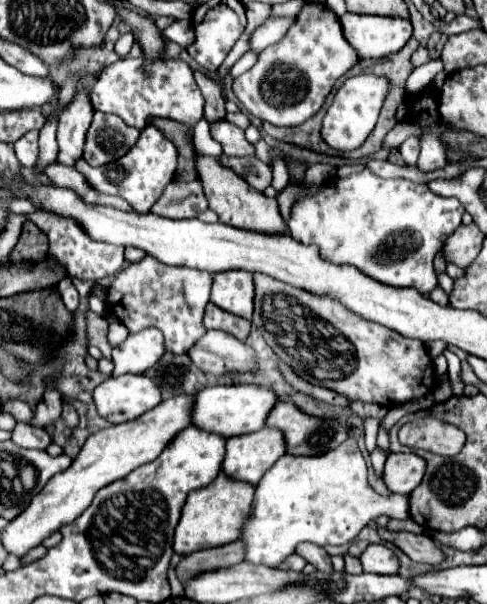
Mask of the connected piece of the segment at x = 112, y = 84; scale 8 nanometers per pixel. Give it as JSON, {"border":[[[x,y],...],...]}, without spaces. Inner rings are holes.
{"border":[[[143,56],[139,58],[119,58],[117,62],[109,64],[101,76],[97,78],[97,82],[91,88],[91,104],[95,110],[105,112],[105,114],[117,114],[119,118],[123,118],[123,122],[127,126],[133,126],[137,130],[143,130],[145,126],[149,126],[151,118],[171,118],[189,126],[195,126],[201,118],[203,118],[203,96],[201,90],[193,78],[193,70],[189,68],[187,62],[183,60],[173,60],[173,58],[157,58],[157,60],[145,60]]]}

